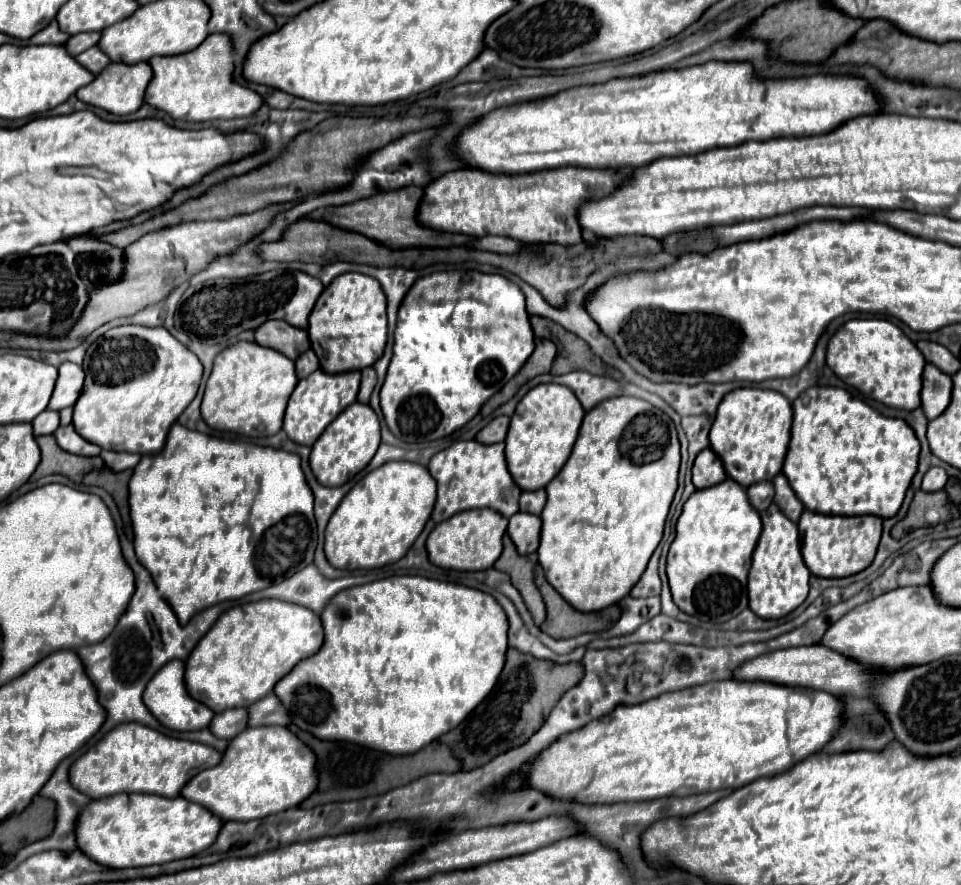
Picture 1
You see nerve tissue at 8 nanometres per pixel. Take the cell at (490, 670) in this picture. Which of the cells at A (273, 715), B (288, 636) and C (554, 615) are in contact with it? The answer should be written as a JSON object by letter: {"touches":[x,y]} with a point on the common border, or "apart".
{"A":{"touches":[282,705]},"B":{"touches":[305,657]},"C":"apart"}

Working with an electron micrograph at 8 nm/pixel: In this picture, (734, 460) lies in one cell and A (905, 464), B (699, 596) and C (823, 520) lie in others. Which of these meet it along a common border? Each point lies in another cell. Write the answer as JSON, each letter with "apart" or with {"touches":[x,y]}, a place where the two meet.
{"A":{"touches":[790,437]},"B":{"touches":[736,482]},"C":"apart"}

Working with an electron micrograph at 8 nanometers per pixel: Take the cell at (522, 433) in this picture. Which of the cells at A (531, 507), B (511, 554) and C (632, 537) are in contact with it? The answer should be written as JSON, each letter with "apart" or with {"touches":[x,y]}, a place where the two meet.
{"A":{"touches":[533,490]},"B":"apart","C":{"touches":[570,452]}}

